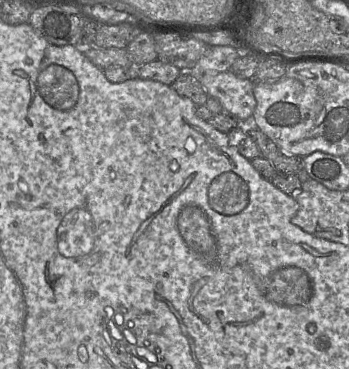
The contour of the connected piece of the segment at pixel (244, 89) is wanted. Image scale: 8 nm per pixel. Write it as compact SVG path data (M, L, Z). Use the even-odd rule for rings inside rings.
M228 70L204 73L199 76L199 81L207 95L215 97L221 103L223 112L231 115L241 124L250 123L256 107L253 80L239 78Z

